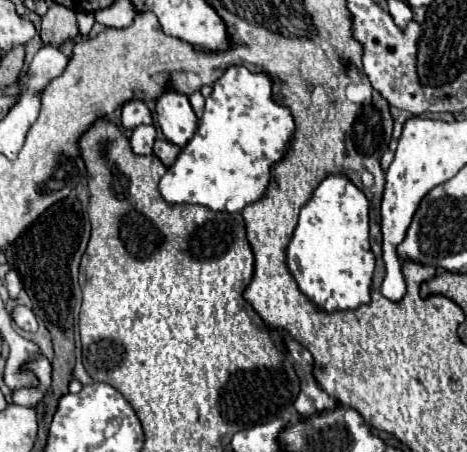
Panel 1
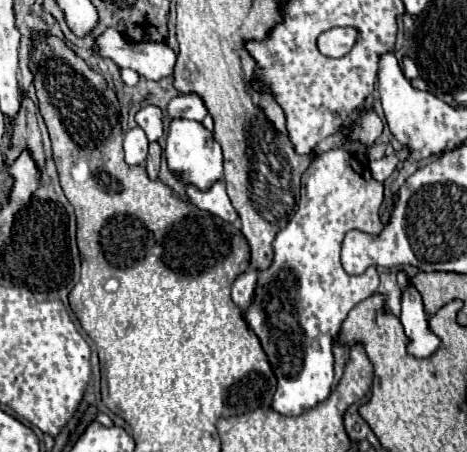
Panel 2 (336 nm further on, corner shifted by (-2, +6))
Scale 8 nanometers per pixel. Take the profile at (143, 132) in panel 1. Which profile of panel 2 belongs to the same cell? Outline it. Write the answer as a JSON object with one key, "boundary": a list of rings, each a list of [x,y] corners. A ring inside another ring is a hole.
{"boundary":[[[135,126],[125,134],[125,142],[123,142],[123,150],[125,150],[125,162],[129,166],[137,166],[137,164],[145,164],[147,158],[147,136],[145,132]]]}

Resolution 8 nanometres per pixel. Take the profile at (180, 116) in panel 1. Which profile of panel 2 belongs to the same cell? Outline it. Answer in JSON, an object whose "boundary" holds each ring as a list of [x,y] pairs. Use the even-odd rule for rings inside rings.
{"boundary":[[[187,120],[171,122],[171,128],[167,134],[165,158],[171,174],[175,174],[181,184],[191,184],[199,190],[209,190],[223,176],[221,146],[215,142],[213,134],[205,130],[199,122],[187,122]]]}

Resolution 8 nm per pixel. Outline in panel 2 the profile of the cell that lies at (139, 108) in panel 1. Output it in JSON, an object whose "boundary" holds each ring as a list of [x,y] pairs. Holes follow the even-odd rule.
{"boundary":[[[145,106],[137,112],[135,116],[137,124],[145,130],[149,142],[155,142],[163,134],[163,124],[161,124],[161,110],[157,106]]]}

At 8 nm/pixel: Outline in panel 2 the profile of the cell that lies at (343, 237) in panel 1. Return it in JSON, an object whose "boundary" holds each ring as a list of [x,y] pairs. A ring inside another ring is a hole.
{"boundary":[[[339,146],[313,158],[301,178],[301,200],[297,212],[285,228],[275,234],[273,240],[273,262],[267,270],[259,272],[255,298],[243,312],[245,322],[257,334],[269,364],[277,376],[277,392],[273,396],[273,408],[283,416],[299,416],[315,404],[323,402],[333,384],[333,342],[339,336],[341,324],[349,310],[361,300],[373,296],[379,286],[379,274],[375,268],[361,276],[345,274],[339,262],[339,250],[343,234],[347,230],[363,230],[367,234],[379,234],[383,230],[379,218],[379,206],[383,202],[383,184],[377,182],[369,168],[363,166],[351,150]]]}

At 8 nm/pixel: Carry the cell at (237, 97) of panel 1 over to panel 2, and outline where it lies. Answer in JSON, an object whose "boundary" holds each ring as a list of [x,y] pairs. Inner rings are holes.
{"boundary":[[[223,180],[215,182],[215,186],[211,186],[211,190],[207,190],[207,192],[195,190],[195,186],[185,186],[185,190],[187,190],[191,202],[195,206],[199,206],[201,210],[211,212],[211,214],[223,218],[225,222],[231,222],[231,224],[237,222],[239,216],[237,216],[233,204],[231,204],[231,200],[225,192],[225,182]]]}

